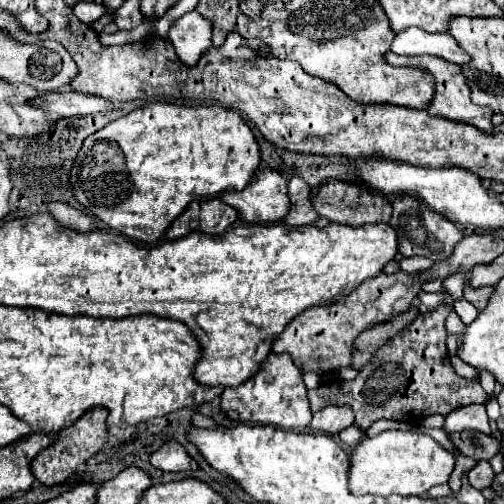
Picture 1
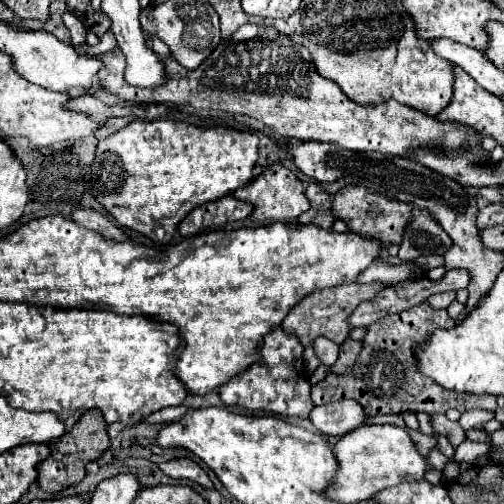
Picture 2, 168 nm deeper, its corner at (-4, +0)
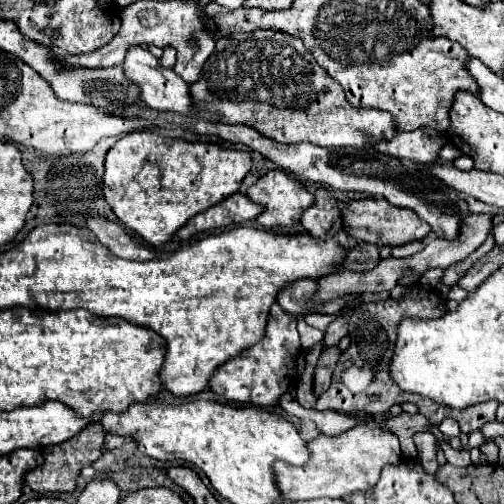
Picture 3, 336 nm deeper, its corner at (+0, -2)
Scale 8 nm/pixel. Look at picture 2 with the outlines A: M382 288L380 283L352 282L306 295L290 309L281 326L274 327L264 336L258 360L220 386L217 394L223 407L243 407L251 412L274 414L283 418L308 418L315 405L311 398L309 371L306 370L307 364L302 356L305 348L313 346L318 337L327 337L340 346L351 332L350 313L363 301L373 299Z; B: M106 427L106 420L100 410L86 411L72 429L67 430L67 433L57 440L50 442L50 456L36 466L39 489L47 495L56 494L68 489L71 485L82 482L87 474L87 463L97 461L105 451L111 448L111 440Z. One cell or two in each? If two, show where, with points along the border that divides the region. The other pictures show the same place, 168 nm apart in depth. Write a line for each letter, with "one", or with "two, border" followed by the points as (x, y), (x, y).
A: two, border (282, 326), (284, 330), (292, 333), (305, 347)
B: one

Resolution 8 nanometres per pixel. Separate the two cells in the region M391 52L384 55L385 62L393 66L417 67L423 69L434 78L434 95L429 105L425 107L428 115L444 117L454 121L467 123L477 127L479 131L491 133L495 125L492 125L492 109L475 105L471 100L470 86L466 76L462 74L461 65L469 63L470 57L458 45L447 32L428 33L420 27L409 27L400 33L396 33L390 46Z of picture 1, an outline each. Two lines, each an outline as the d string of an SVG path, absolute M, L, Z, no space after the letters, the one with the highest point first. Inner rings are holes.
M409 27L400 33L396 33L394 40L390 46L391 52L396 53L396 55L401 56L434 56L442 57L445 61L450 61L451 63L457 63L461 66L463 63L469 63L470 57L465 53L464 50L458 45L455 39L453 39L447 32L438 33L428 33L428 31L423 31L420 27Z
M387 52L384 55L385 62L393 66L402 67L417 67L417 69L423 69L434 78L434 95L430 100L429 105L425 107L428 115L444 117L445 119L451 119L454 121L467 123L477 127L479 131L485 131L485 133L491 133L495 125L492 125L491 118L493 117L492 109L489 107L481 107L475 105L471 100L470 86L467 83L466 76L462 74L461 66L457 63L451 63L445 61L442 57L434 56L401 56L396 55L394 52Z

